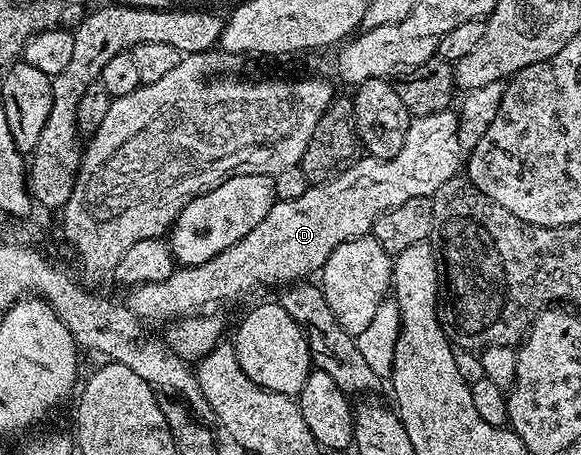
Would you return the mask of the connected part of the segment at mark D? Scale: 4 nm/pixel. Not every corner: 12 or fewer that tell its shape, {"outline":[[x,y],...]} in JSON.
{"outline":[[452,110],[409,119],[394,158],[361,155],[277,200],[210,262],[127,289],[171,322],[319,273],[386,210],[457,175]]}

